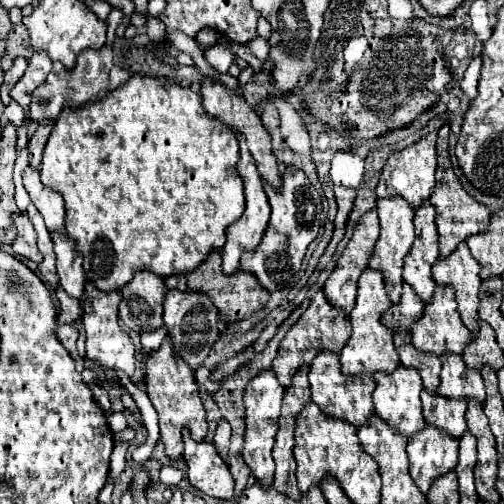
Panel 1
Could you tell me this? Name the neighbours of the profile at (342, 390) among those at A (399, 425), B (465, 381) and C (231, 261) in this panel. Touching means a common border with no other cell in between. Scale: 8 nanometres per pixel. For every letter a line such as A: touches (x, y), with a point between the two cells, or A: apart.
A: touches (372, 394)
B: apart
C: apart

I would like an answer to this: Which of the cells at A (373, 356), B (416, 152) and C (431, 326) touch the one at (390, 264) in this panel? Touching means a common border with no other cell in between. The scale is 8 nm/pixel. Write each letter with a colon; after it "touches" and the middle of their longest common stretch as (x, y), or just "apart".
A: touches (383, 282)
B: touches (401, 198)
C: apart

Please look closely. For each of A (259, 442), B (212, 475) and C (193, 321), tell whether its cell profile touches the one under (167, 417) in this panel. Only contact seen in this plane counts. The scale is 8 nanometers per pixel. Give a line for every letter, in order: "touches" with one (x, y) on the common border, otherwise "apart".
A: apart
B: touches (191, 438)
C: touches (179, 356)

